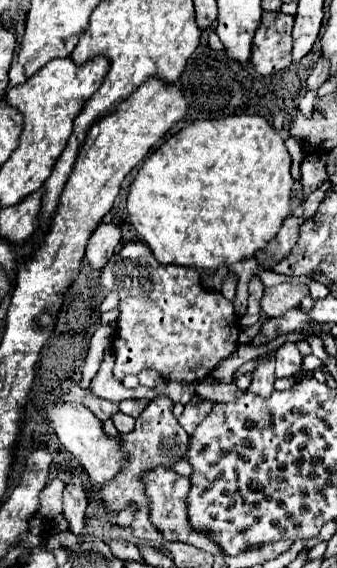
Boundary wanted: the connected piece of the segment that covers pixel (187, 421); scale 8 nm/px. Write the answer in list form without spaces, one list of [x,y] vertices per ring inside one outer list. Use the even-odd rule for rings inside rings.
[[[193,397],[187,405],[185,405],[185,411],[179,415],[179,423],[183,425],[183,429],[193,435],[195,427],[209,415],[209,409],[213,409],[213,401],[207,401],[207,399],[201,399],[201,397]]]

